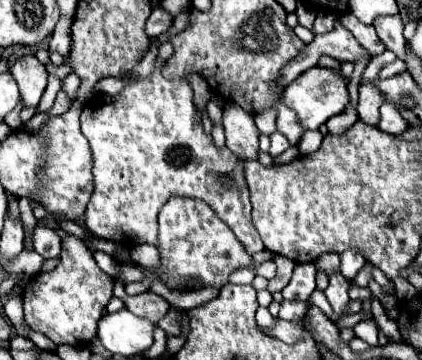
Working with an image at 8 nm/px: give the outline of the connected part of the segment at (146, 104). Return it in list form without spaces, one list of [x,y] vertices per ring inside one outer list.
[[[156,59],[156,67],[152,79],[142,79],[128,85],[118,95],[96,93],[82,109],[80,129],[90,143],[94,155],[94,193],[86,207],[86,227],[92,235],[108,241],[116,241],[120,245],[134,247],[136,243],[156,243],[156,217],[164,201],[168,197],[198,197],[204,199],[216,215],[234,229],[234,235],[242,241],[250,255],[262,251],[264,245],[260,241],[258,231],[250,219],[250,191],[244,179],[242,159],[230,153],[226,147],[218,149],[202,129],[202,121],[192,103],[192,89],[188,83],[166,81],[162,77],[164,59]]]

